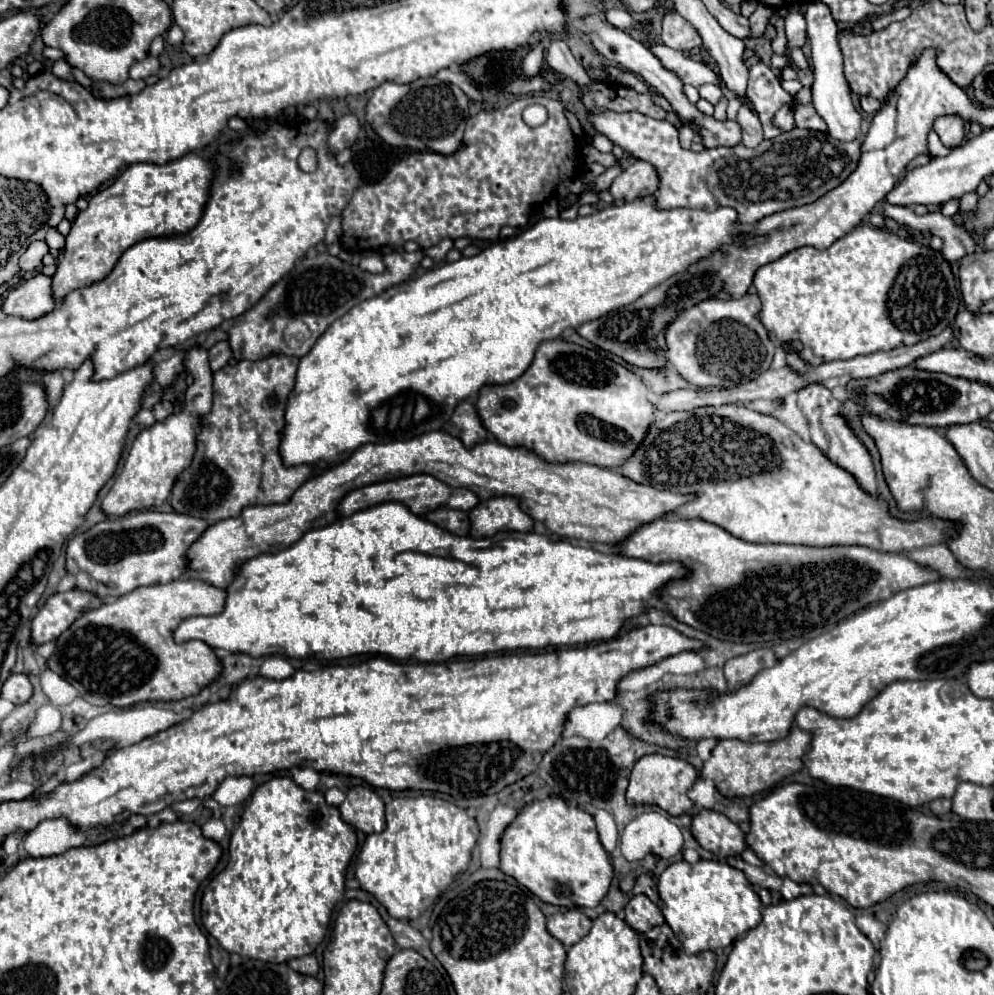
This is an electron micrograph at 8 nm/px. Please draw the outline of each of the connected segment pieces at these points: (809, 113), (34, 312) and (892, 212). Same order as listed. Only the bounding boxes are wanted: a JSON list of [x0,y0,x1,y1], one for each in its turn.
[[794,103,828,131],[2,273,58,319],[882,203,976,263]]

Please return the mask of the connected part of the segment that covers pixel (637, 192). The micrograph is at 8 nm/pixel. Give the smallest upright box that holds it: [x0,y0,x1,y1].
[610,161,658,201]

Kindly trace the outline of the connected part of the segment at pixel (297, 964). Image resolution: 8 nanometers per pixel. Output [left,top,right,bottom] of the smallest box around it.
[288,955,318,975]

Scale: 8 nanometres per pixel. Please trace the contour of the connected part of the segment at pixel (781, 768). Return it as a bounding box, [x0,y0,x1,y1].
[702,727,812,797]

